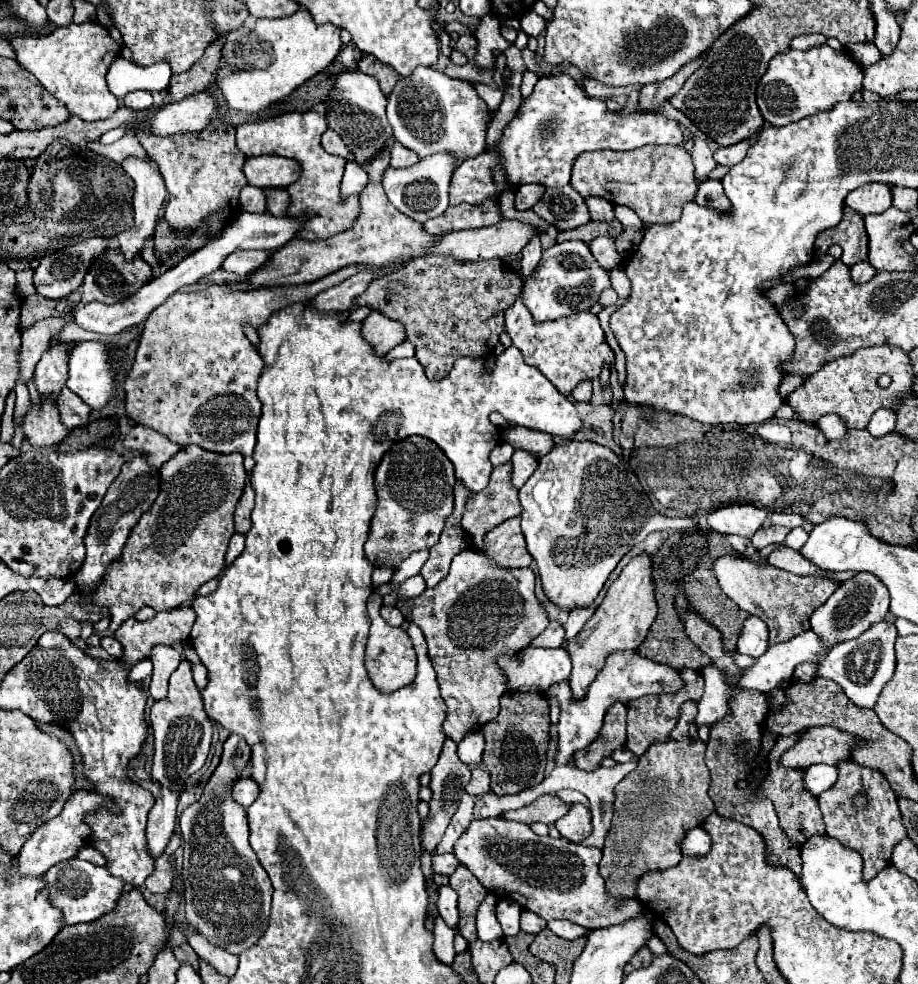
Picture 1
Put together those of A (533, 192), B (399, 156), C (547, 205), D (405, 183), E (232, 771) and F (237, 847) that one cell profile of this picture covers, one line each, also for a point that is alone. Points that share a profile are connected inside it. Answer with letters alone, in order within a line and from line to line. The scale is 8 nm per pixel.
A
B
C
D
E F

